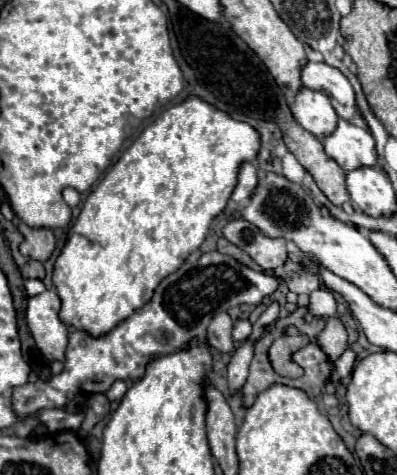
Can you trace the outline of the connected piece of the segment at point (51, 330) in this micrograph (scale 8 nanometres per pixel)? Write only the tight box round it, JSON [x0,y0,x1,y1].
[26,290,68,362]

